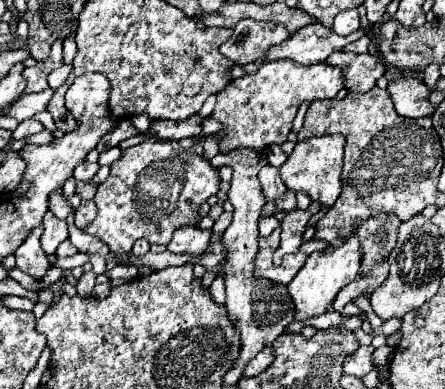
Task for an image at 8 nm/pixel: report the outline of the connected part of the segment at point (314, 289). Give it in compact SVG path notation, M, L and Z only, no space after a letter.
M356 235L346 239L344 245L334 249L332 253L308 255L304 267L288 285L290 297L294 301L294 319L304 321L304 319L312 319L312 317L326 313L332 307L332 301L338 295L338 291L346 287L350 281L354 281L358 273L360 273L360 243Z

